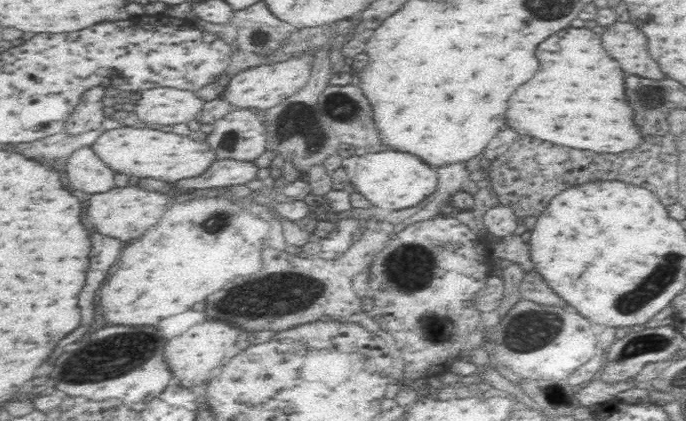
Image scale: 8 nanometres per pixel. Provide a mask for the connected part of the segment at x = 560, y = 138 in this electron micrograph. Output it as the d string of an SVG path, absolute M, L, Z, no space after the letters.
M576 24L538 46L540 70L512 94L508 108L508 124L518 134L598 154L624 154L644 144L626 100L626 74L604 50L600 36L600 29Z

